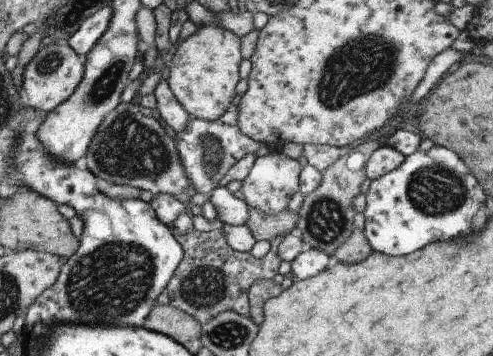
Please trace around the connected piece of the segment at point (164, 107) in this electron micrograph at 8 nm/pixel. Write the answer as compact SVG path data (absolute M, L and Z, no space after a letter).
M159 80L153 90L153 95L157 102L156 116L163 121L171 132L183 134L183 130L189 126L189 122L193 118L175 97L170 83L167 80Z

